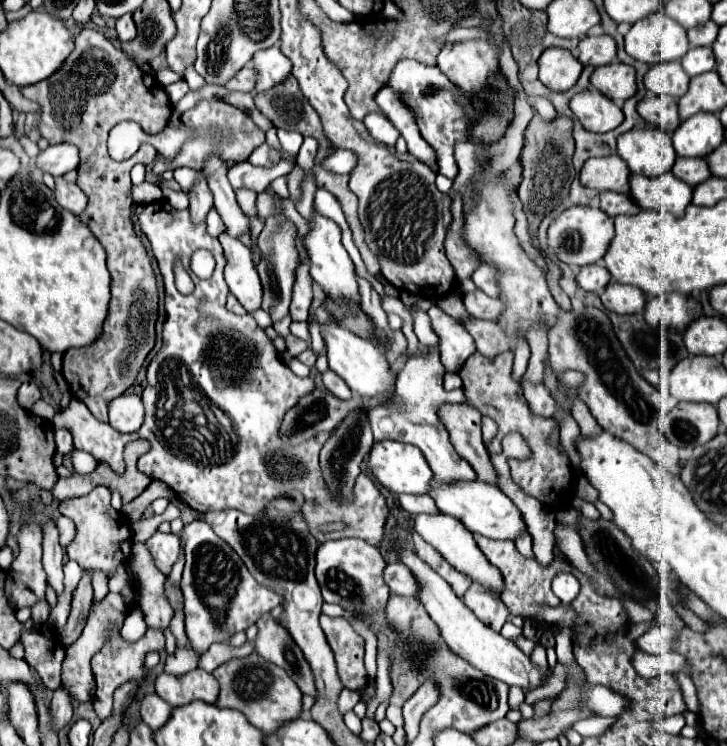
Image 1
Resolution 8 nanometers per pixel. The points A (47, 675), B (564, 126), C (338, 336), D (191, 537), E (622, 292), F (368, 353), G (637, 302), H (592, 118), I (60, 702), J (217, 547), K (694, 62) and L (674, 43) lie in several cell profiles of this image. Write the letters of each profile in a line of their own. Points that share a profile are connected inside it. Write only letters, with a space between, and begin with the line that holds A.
A
B
C F
D J
E G
H
I
K
L

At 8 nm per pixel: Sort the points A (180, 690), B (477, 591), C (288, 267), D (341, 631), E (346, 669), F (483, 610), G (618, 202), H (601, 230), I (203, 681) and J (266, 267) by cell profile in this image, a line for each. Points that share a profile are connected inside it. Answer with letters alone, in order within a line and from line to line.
A I
B F
C J
D E
G
H

